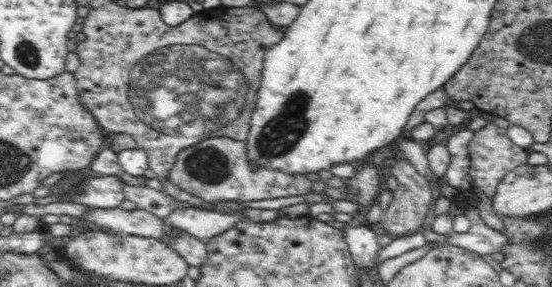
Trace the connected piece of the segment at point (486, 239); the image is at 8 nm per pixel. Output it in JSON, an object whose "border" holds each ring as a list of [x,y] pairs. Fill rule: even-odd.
{"border":[[[476,214],[470,216],[470,228],[467,232],[451,231],[445,235],[445,239],[444,245],[459,246],[482,257],[489,257],[494,252],[499,253],[508,242],[503,233],[486,225]]]}

